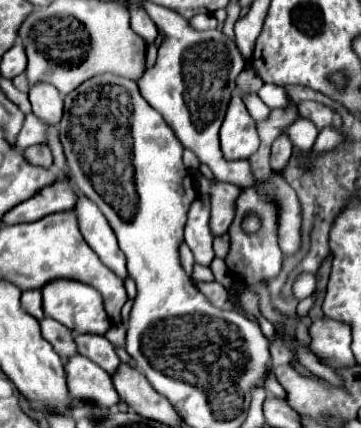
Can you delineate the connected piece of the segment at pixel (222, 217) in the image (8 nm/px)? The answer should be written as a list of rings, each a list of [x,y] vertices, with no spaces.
[[[200,174],[196,178],[196,182],[198,182],[198,190],[202,194],[210,194],[210,200],[212,200],[210,230],[214,236],[220,236],[226,232],[226,224],[230,224],[234,220],[234,202],[236,202],[240,190],[234,184],[210,182]]]

